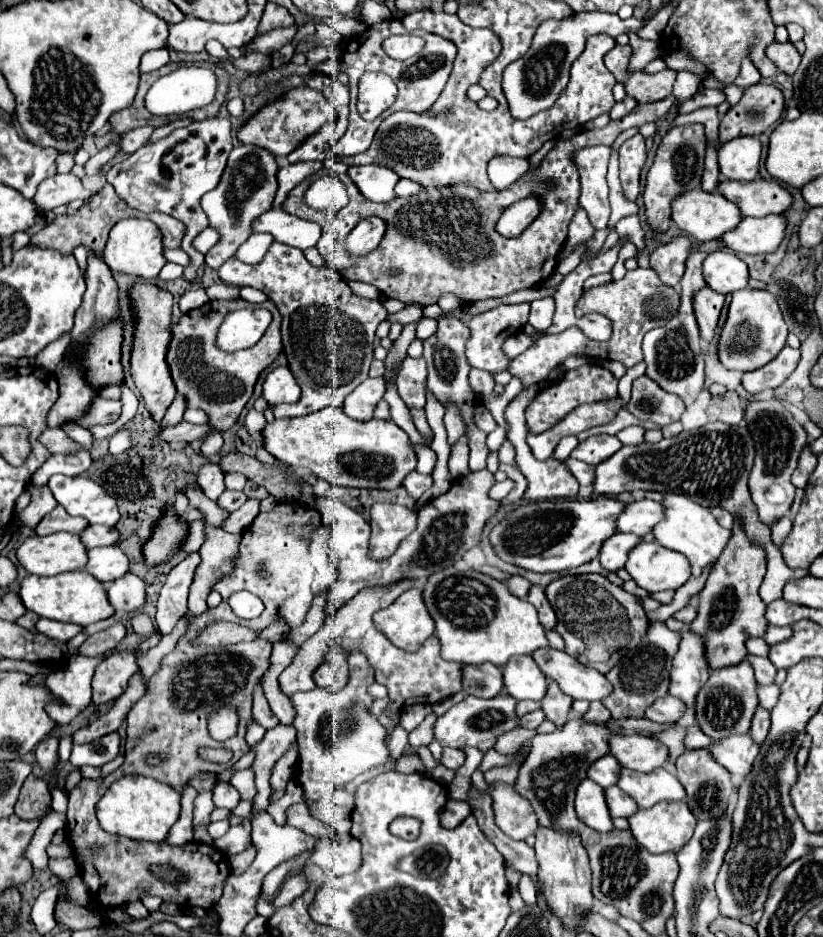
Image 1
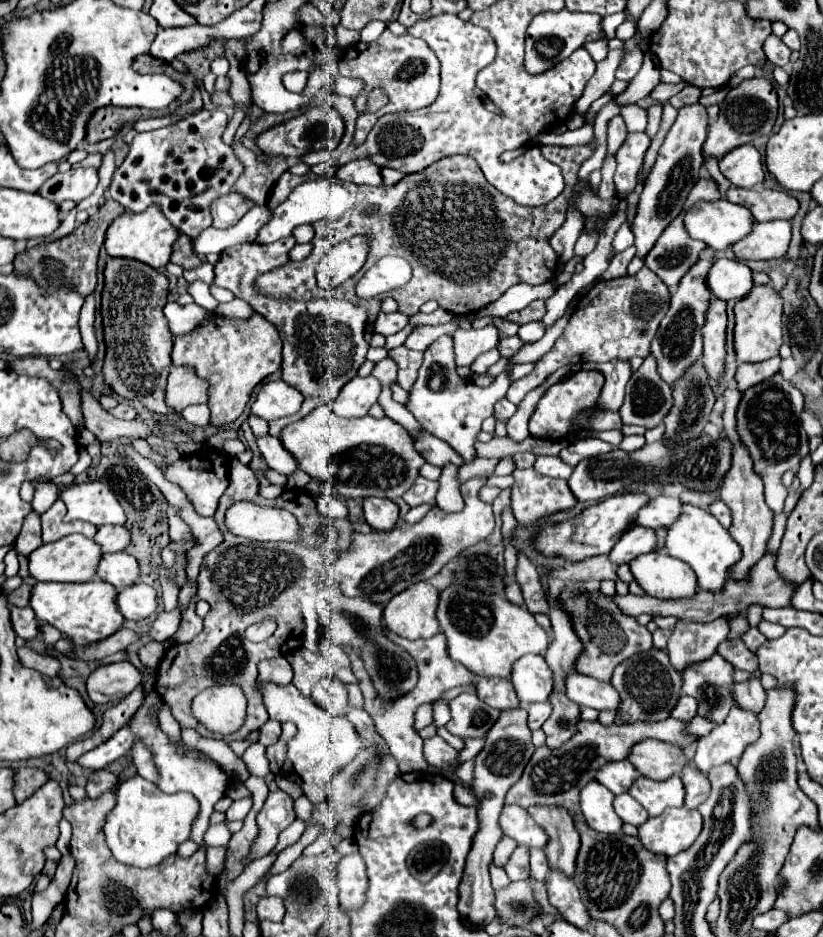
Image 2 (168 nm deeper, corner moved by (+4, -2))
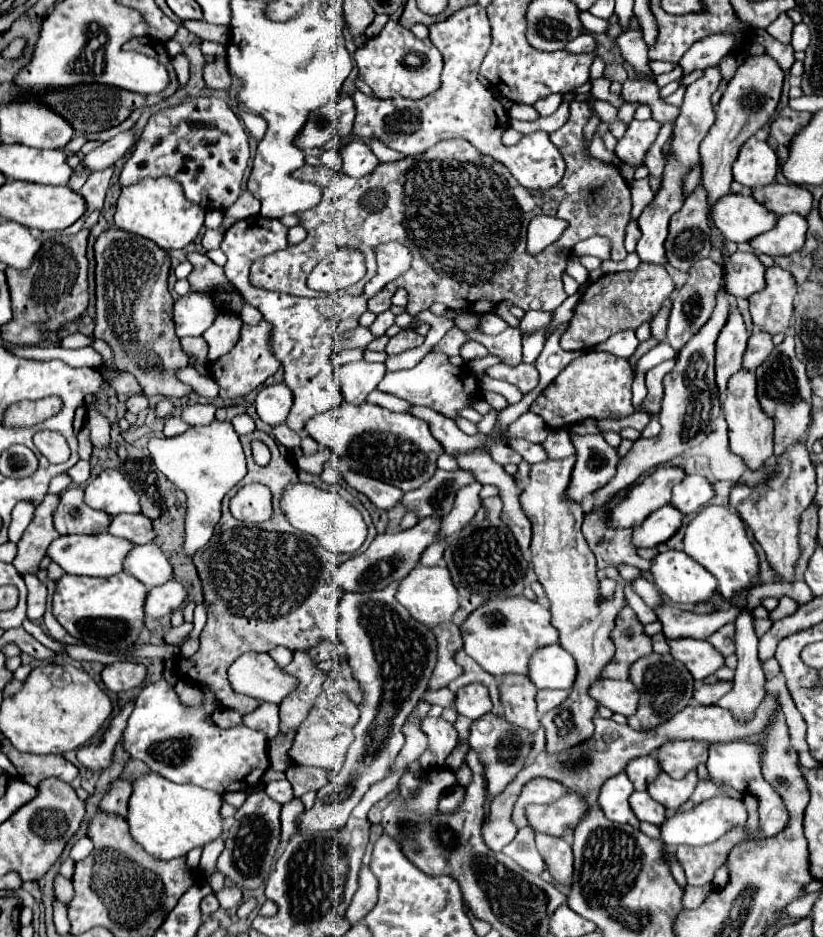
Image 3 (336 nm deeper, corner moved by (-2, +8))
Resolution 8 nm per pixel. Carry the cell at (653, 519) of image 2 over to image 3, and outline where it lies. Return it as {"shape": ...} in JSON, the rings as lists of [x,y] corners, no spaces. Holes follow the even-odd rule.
{"shape":[[[692,474],[672,490],[672,506],[684,514],[692,514],[702,508],[714,496],[714,484],[700,474]]]}

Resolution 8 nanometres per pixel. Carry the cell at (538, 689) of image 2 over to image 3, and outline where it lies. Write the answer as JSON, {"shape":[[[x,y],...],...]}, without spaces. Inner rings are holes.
{"shape":[[[560,644],[534,652],[530,660],[530,680],[538,688],[572,688],[574,678],[576,662]]]}

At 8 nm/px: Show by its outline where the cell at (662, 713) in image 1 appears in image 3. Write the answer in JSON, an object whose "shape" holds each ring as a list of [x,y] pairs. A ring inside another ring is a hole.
{"shape":[[[720,680],[714,684],[702,684],[696,692],[694,692],[694,700],[698,704],[716,704],[724,694],[728,694],[732,690],[732,680]]]}

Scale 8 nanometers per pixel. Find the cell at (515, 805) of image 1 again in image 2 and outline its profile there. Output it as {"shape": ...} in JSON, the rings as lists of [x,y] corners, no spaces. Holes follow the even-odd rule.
{"shape":[[[516,804],[504,806],[500,812],[500,828],[506,836],[516,840],[518,844],[524,846],[534,846],[534,848],[544,848],[548,836],[544,830],[528,816],[528,812]]]}

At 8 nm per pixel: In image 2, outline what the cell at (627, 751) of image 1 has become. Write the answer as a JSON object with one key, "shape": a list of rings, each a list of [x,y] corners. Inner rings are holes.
{"shape":[[[642,740],[640,744],[636,744],[636,748],[632,748],[628,760],[640,776],[652,780],[666,780],[680,772],[688,762],[680,746],[660,740]]]}

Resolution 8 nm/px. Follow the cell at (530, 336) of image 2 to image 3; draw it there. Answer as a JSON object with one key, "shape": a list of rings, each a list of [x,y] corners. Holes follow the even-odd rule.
{"shape":[[[538,330],[538,332],[530,334],[530,336],[524,336],[522,344],[524,344],[524,358],[522,360],[526,364],[534,364],[534,360],[538,358],[538,354],[544,348],[544,330]]]}

